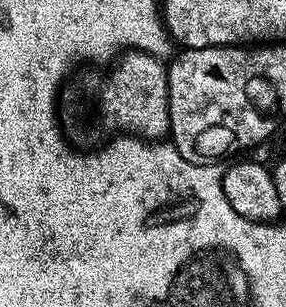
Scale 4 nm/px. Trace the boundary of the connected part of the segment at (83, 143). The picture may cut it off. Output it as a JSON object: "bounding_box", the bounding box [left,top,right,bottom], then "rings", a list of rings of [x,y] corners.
{"bounding_box":[57,49,171,149],"rings":[[[131,49],[120,54],[114,66],[107,70],[111,69],[104,75],[99,69],[80,70],[66,80],[59,97],[57,114],[67,142],[76,149],[95,149],[116,132],[137,135],[148,141],[166,140],[171,122],[164,60],[160,56]]]}

